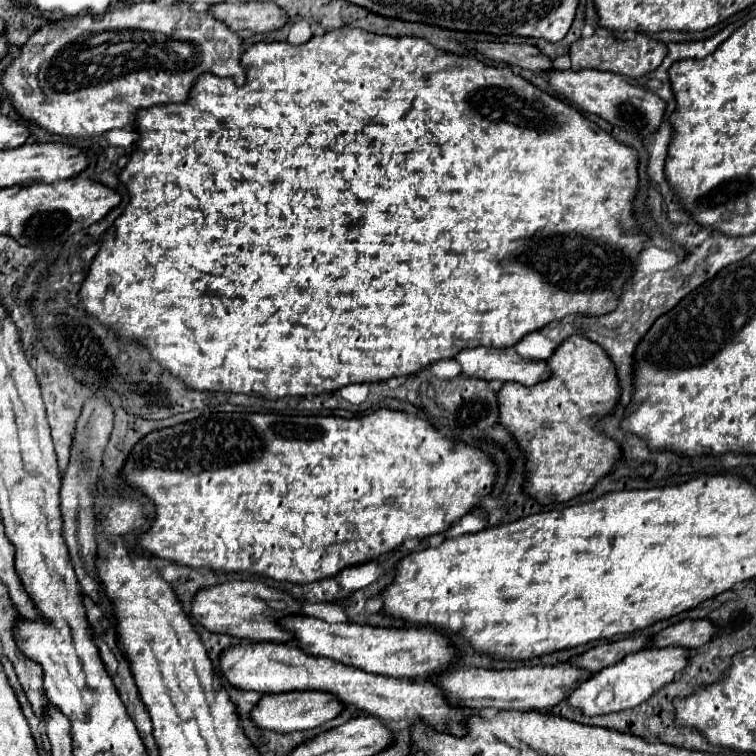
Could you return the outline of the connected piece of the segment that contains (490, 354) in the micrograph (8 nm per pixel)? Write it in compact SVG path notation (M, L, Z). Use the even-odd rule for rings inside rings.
M476 347L462 349L454 357L462 367L464 377L478 377L484 381L516 381L524 385L534 385L548 377L548 367L544 361L520 357L514 347L492 349L492 347Z

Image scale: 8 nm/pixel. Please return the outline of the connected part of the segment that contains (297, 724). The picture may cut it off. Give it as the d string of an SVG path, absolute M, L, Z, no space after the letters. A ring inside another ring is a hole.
M290 691L290 693L280 693L280 695L264 695L254 709L250 711L250 721L268 731L276 733L290 733L296 729L314 729L332 717L336 717L342 711L340 701L332 697L330 693L320 693L320 691Z

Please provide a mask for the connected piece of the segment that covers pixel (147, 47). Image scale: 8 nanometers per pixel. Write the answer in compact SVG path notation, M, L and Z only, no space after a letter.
M134 3L122 9L116 7L106 11L102 15L102 25L92 15L42 25L28 37L28 41L20 47L18 57L14 57L4 71L2 87L22 119L66 139L92 139L100 137L104 131L132 125L134 113L140 107L186 101L188 89L202 73L234 77L236 85L242 85L244 69L240 67L240 45L242 39L222 21L208 13L192 11L188 3L174 3L168 7Z

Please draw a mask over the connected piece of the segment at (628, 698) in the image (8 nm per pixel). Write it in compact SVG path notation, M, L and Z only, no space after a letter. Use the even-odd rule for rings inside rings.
M664 647L664 649L642 649L638 653L630 653L624 657L624 661L618 661L610 667L604 667L602 671L594 673L590 679L582 681L570 697L566 697L568 705L582 711L584 715L604 715L612 711L632 709L646 701L654 691L658 691L664 683L670 683L674 677L680 675L680 671L686 665L688 649L682 647Z

